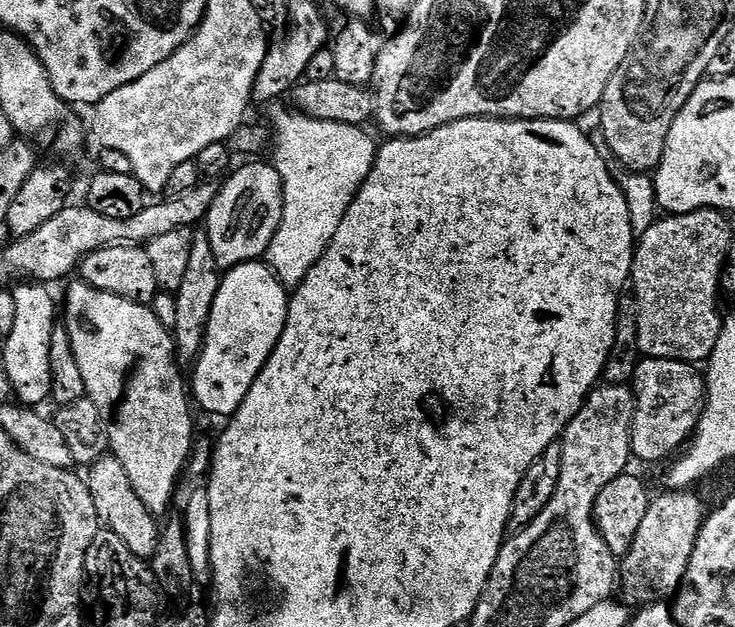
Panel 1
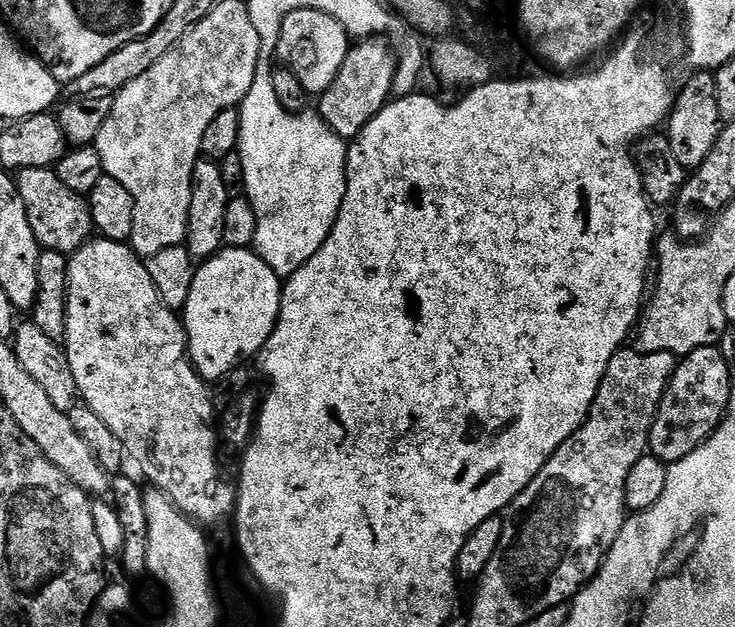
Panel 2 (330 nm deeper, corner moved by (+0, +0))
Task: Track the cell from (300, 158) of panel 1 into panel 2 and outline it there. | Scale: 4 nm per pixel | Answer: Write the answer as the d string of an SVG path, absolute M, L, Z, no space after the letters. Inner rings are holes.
M262 58L258 62L258 70L254 84L246 94L246 98L238 106L240 114L240 142L238 151L241 156L243 195L250 202L256 219L256 229L252 243L257 256L274 270L281 278L292 276L326 242L334 222L338 218L338 210L342 210L342 202L346 198L346 182L348 181L348 144L315 111L305 110L298 113L287 112L278 104L274 94L272 72L268 68L268 60Z

